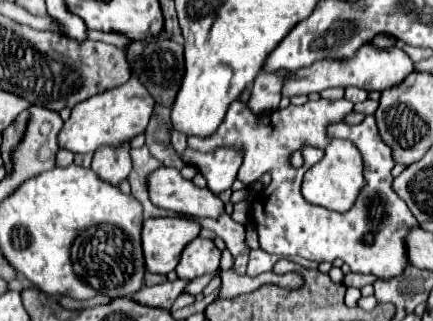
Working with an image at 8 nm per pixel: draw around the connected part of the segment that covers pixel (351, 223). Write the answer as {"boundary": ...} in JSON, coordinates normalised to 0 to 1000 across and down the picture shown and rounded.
{"boundary":[[[848,358],[829,389],[801,389],[792,377],[769,383],[755,396],[755,421],[778,433],[811,433],[838,477],[848,576],[838,583],[829,626],[801,664],[774,664],[709,632],[695,607],[695,564],[704,533],[741,502],[746,470],[704,458],[695,470],[704,514],[695,526],[667,526],[658,533],[658,545],[635,551],[626,576],[594,601],[580,632],[580,676],[589,688],[594,726],[603,732],[603,776],[612,788],[640,788],[644,801],[691,794],[732,819],[769,819],[774,807],[788,807],[811,832],[815,850],[857,850],[875,869],[931,850],[940,826],[931,726],[940,726],[949,701],[963,701],[963,688],[935,626],[926,626],[903,595],[903,526],[912,520],[912,502],[903,458],[889,452],[871,414],[866,364]]]}

